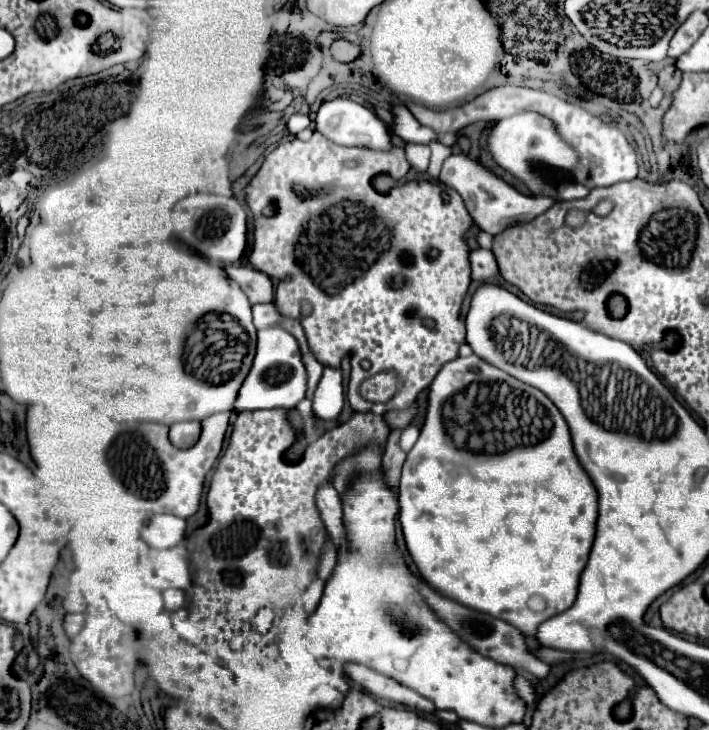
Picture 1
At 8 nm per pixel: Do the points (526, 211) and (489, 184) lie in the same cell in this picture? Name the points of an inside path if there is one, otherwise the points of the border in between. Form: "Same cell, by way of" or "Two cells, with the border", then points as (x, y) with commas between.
Same cell, by way of (519, 207)

